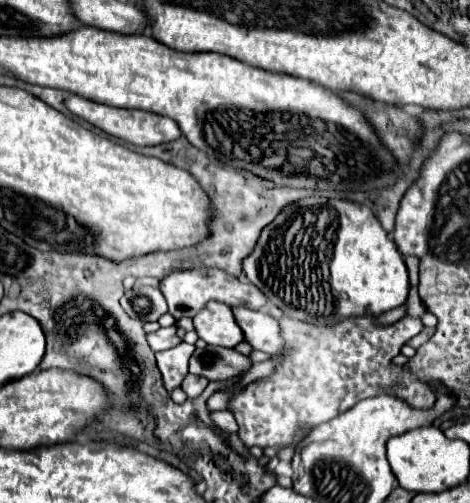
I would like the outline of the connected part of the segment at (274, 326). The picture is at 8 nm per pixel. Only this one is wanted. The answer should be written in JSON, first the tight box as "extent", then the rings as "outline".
{"extent":[233,306,283,356],"outline":[[[235,306],[233,316],[253,350],[267,352],[269,356],[281,352],[283,340],[279,336],[279,324],[273,316],[243,306]]]}

